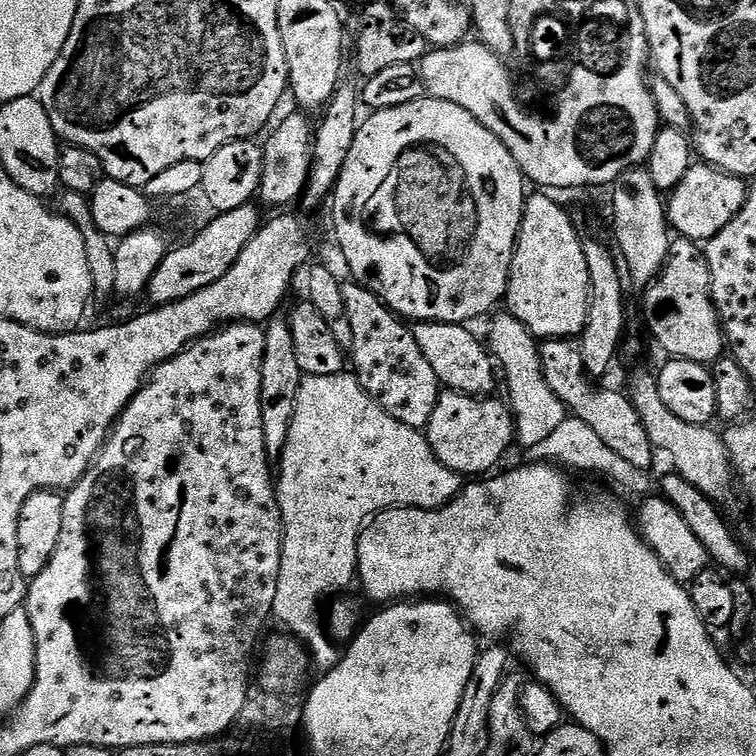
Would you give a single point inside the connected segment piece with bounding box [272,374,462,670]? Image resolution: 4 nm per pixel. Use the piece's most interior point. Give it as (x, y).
(346, 460)

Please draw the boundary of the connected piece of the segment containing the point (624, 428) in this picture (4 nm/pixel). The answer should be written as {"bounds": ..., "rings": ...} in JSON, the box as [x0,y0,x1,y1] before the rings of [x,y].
{"bounds":[540,338,654,469],"rings":[[[572,338],[566,340],[547,340],[541,343],[540,357],[542,358],[543,373],[550,388],[557,394],[559,400],[580,421],[586,422],[597,432],[598,438],[618,454],[631,462],[633,466],[651,469],[654,449],[646,434],[646,426],[642,426],[642,414],[634,406],[631,397],[612,388],[602,388],[596,384],[593,377],[585,370],[579,343]]]}

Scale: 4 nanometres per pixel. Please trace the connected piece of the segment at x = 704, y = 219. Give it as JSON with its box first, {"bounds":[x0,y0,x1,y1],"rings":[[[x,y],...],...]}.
{"bounds":[667,162,748,240],"rings":[[[694,162],[686,172],[686,178],[682,178],[682,182],[678,182],[676,189],[667,197],[669,225],[675,231],[677,228],[680,231],[677,233],[685,240],[713,240],[743,210],[748,200],[748,190],[745,177],[723,172],[712,164]]]}

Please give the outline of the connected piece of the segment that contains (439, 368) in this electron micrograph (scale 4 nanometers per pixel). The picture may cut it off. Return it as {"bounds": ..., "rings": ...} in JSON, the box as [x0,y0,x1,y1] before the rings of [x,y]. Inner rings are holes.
{"bounds":[411,320,498,398],"rings":[[[437,320],[416,322],[411,325],[414,342],[418,342],[426,362],[430,362],[430,367],[434,369],[434,374],[445,389],[467,396],[488,398],[495,393],[492,391],[496,388],[498,372],[489,349],[482,343],[481,337],[479,340],[470,329],[471,327],[462,324],[447,324]]]}

